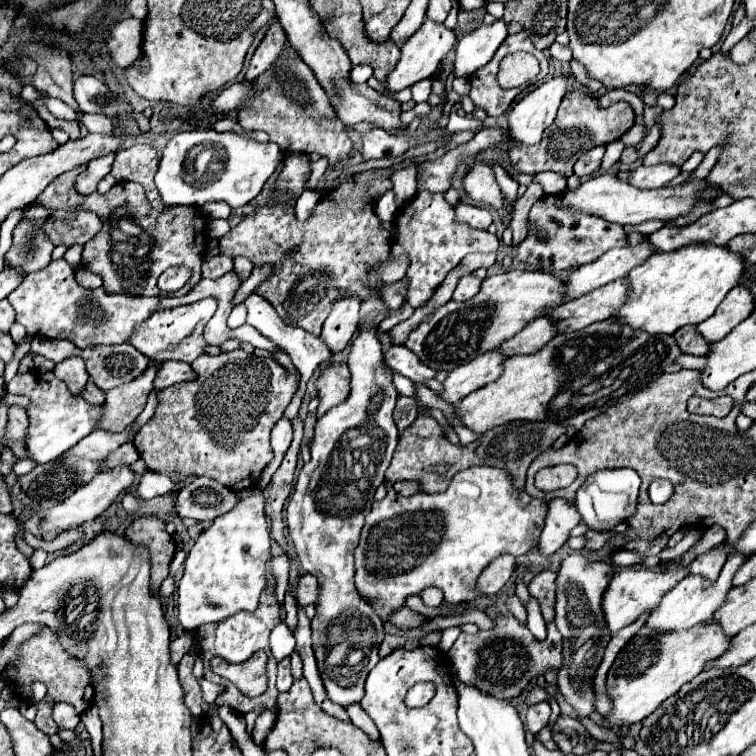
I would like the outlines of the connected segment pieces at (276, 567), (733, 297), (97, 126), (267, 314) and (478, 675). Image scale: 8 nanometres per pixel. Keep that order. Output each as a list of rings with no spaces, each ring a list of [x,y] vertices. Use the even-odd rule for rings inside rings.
[[[279,555],[279,557],[273,557],[269,561],[271,565],[271,575],[277,583],[277,595],[283,595],[287,591],[287,583],[289,583],[289,561],[285,555]]]
[[[737,285],[735,289],[731,289],[731,293],[727,293],[719,309],[707,321],[703,321],[703,325],[697,325],[697,329],[709,343],[721,341],[741,321],[745,321],[753,309],[755,309],[755,297],[751,289],[745,285]]]
[[[83,113],[80,122],[90,133],[111,133],[111,118],[107,115]]]
[[[251,293],[243,303],[245,303],[247,311],[249,311],[247,323],[253,325],[255,329],[259,329],[265,337],[269,337],[273,343],[277,343],[279,347],[283,347],[283,349],[289,353],[293,365],[295,365],[295,367],[299,369],[299,373],[301,373],[301,383],[303,383],[303,381],[307,383],[309,377],[311,377],[311,371],[315,371],[321,363],[327,363],[327,361],[331,359],[331,351],[327,349],[327,345],[323,345],[323,341],[321,341],[319,337],[307,333],[305,329],[287,325],[283,319],[279,319],[279,315],[275,313],[275,307],[271,307],[263,297]]]
[[[497,615],[493,631],[479,631],[475,635],[461,633],[447,655],[459,681],[475,681],[479,689],[485,689],[485,693],[511,699],[527,689],[537,675],[543,675],[549,667],[559,667],[561,641],[563,637],[553,623],[547,623],[547,639],[537,641],[513,615]]]

